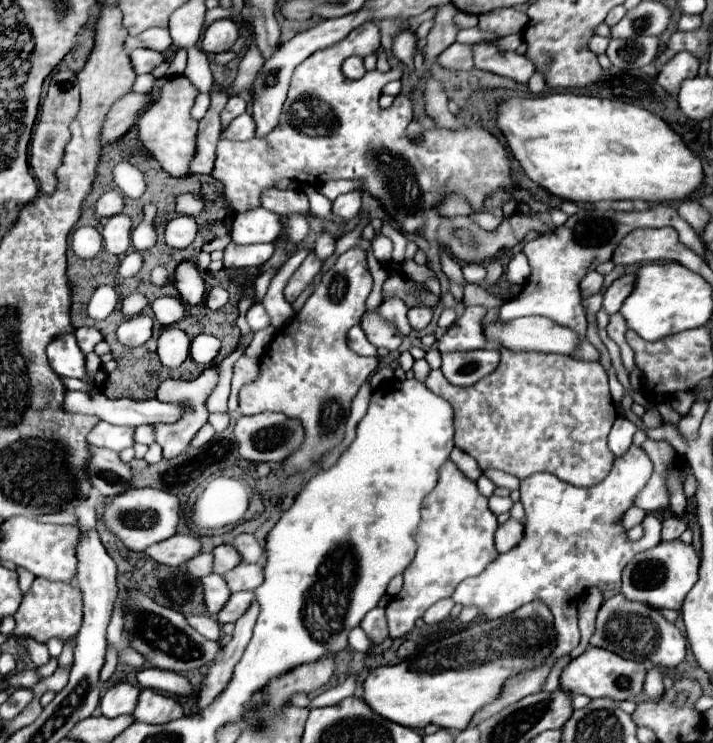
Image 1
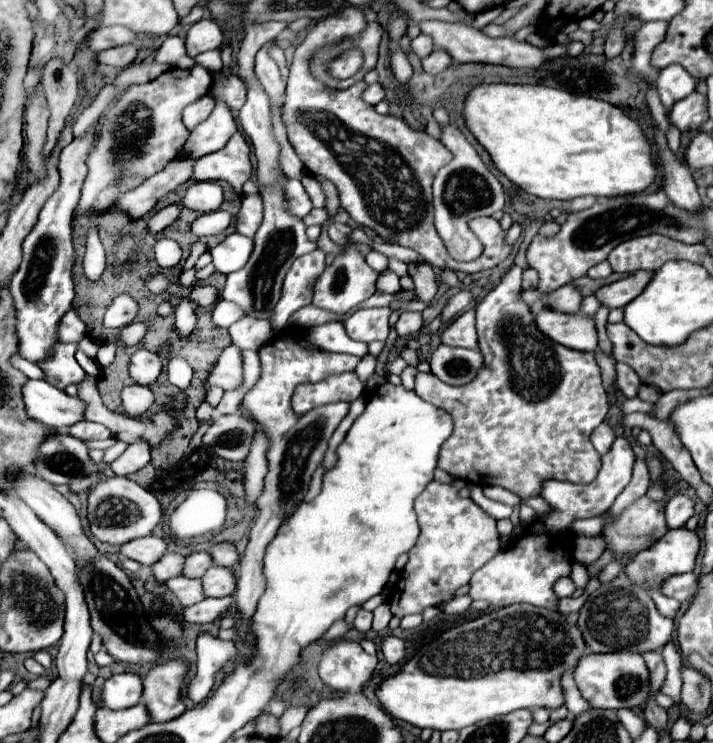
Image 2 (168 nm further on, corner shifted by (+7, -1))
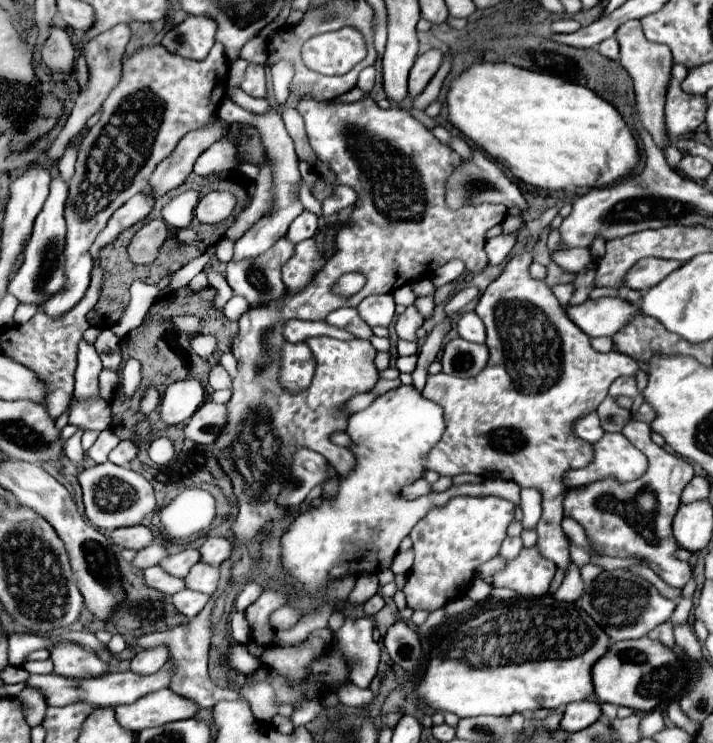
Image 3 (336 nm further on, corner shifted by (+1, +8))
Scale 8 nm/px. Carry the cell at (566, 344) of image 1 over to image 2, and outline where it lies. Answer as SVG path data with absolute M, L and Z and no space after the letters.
M544 310L534 318L536 328L554 342L572 350L594 352L598 346L594 318L584 314L564 314L556 310Z

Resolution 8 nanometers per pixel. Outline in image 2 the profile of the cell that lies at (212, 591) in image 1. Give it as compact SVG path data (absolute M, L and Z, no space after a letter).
M180 576L180 578L166 580L164 584L174 590L174 594L180 598L180 602L184 606L194 606L194 604L198 604L198 602L202 602L206 598L204 596L204 588L202 588L202 582L198 578Z

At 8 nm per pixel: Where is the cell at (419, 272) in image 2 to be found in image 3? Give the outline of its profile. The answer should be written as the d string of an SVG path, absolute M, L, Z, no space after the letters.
M418 297L416 301L416 309L422 313L424 319L430 319L432 313L434 313L434 297Z

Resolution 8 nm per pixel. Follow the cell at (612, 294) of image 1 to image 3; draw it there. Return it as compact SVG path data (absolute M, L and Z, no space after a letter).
M642 259L628 275L626 285L630 289L648 291L650 287L658 285L662 279L666 279L672 271L676 271L682 265L682 261L666 261L666 259Z

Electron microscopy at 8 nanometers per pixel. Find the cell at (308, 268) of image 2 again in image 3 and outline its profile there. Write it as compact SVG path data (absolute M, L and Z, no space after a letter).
M306 239L300 245L296 245L294 255L282 267L282 281L288 287L288 291L298 293L302 287L306 287L310 277L314 277L314 273L322 267L322 263L324 259L314 239Z

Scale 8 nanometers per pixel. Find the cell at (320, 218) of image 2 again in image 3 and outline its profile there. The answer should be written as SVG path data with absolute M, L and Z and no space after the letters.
M302 211L290 225L286 239L292 243L300 243L304 239L310 239L316 233L316 225L318 225L318 217L310 211Z

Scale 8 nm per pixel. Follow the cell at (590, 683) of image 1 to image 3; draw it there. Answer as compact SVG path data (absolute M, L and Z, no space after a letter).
M640 637L634 641L612 643L610 653L606 653L606 657L594 665L592 679L600 703L614 703L648 713L662 703L680 699L692 681L692 669L694 665L682 655L676 655L674 649L662 645L660 641Z

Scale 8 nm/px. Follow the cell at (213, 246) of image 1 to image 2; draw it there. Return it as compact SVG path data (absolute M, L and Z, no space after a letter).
M198 241L196 243L194 243L191 246L191 252L190 255L188 257L188 259L185 261L184 267L182 272L184 272L184 270L188 270L190 268L193 268L194 265L196 264L198 258L205 252L207 252L209 249L207 247L207 245L201 241Z

